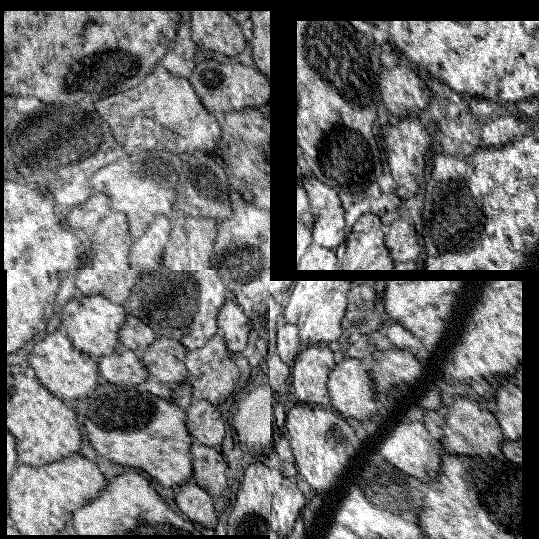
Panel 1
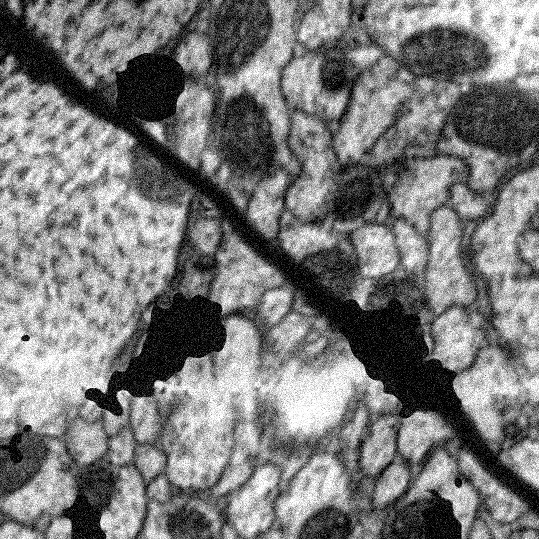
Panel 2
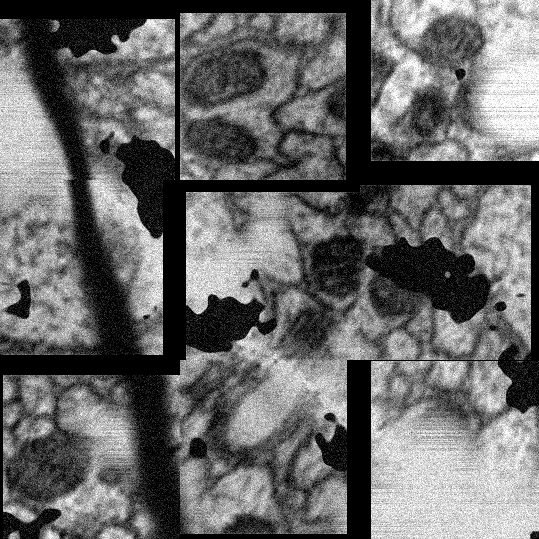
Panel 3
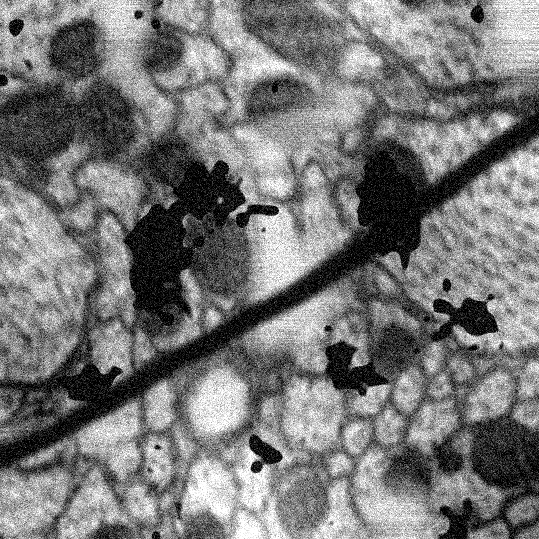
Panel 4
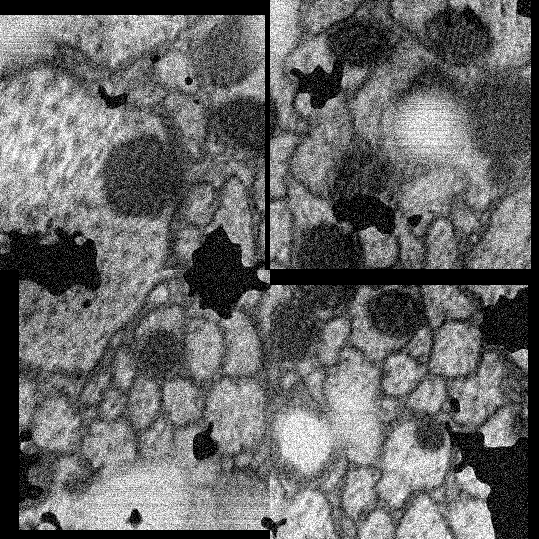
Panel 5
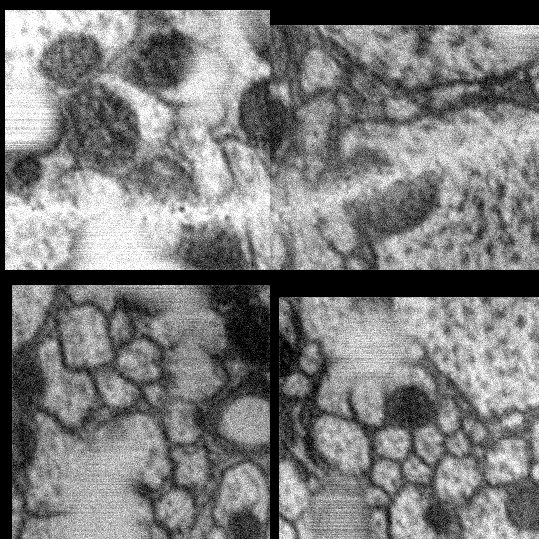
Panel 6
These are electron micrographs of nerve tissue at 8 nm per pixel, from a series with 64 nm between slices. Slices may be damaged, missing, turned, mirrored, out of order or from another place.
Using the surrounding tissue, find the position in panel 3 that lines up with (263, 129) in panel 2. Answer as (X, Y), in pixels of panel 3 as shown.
(239, 137)

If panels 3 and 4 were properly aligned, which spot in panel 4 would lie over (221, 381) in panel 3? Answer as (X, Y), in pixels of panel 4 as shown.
(274, 363)

